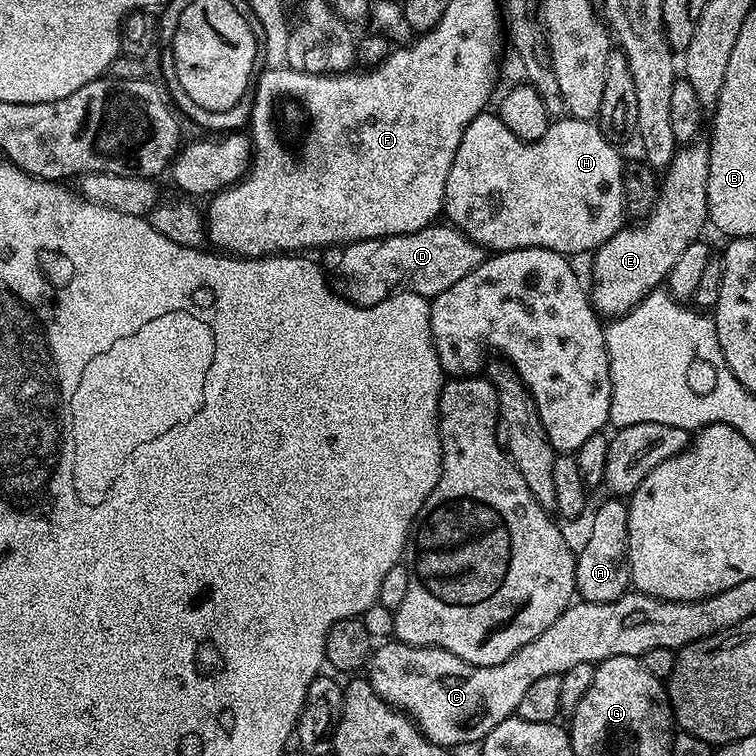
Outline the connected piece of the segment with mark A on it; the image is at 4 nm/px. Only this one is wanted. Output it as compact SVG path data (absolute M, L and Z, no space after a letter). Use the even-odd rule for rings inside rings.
M608 498L596 508L584 545L576 552L576 591L586 604L614 602L630 588L628 567L628 505L623 499Z

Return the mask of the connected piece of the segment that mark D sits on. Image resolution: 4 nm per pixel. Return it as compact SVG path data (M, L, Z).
M431 224L420 231L406 235L384 236L382 239L359 240L357 243L342 247L336 246L336 256L340 256L340 264L327 264L327 269L341 275L351 274L341 293L345 299L360 307L367 307L369 302L384 301L386 297L393 295L399 286L404 285L409 291L416 292L431 300L443 290L448 290L450 286L454 286L459 279L476 269L486 258L485 249L478 247L460 229L449 224L438 225Z

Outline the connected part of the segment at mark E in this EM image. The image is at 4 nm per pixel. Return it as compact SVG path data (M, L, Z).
M693 142L687 146L681 147L672 161L669 162L668 167L663 169L662 179L658 184L658 195L656 197L656 207L652 209L649 216L642 222L633 223L631 226L622 226L618 231L614 233L600 248L596 249L592 257L592 277L590 279L590 299L592 301L593 308L597 313L604 318L619 318L624 315L625 312L629 312L638 302L642 302L642 298L646 298L648 293L659 289L661 285L667 281L670 270L674 266L674 262L678 262L678 258L682 254L682 250L686 250L686 246L690 246L696 240L701 239L704 224L709 223L708 219L708 167L710 166L710 158L708 157L708 145L704 142Z

